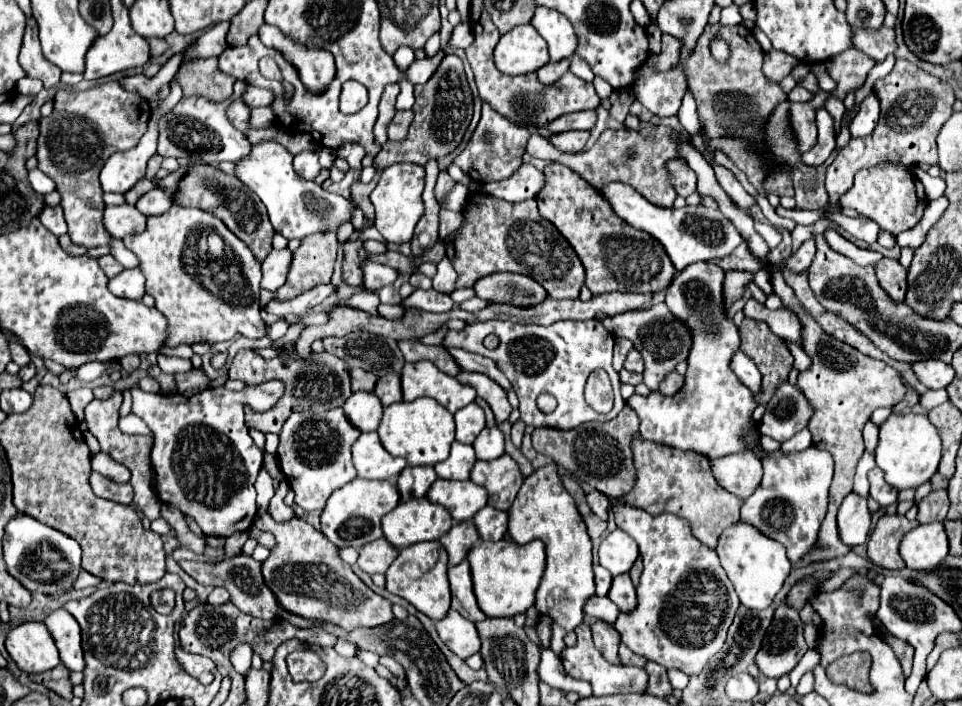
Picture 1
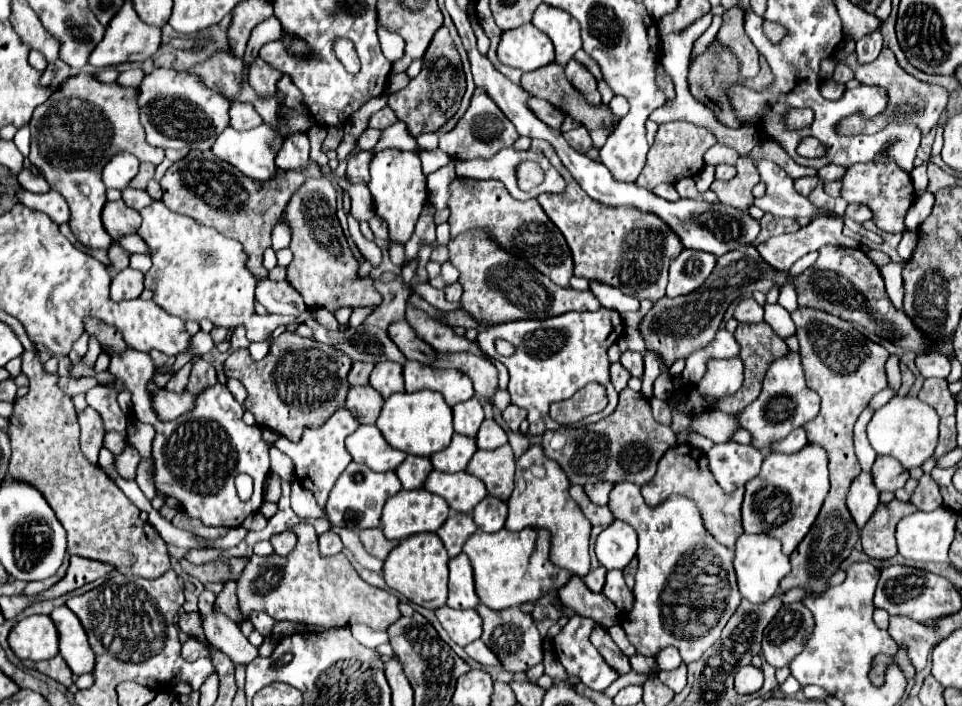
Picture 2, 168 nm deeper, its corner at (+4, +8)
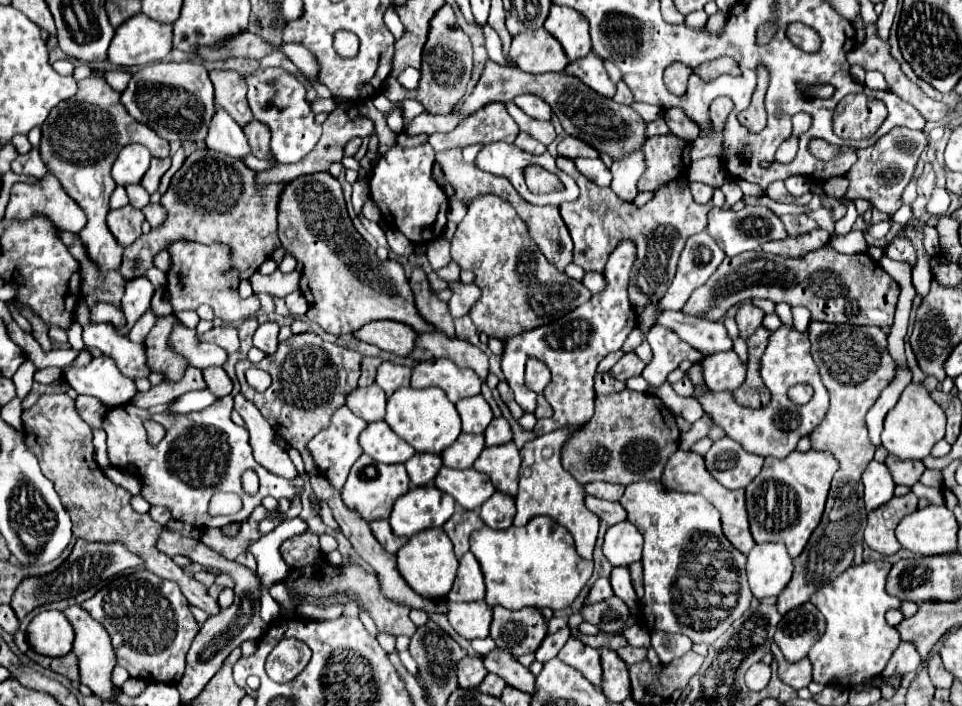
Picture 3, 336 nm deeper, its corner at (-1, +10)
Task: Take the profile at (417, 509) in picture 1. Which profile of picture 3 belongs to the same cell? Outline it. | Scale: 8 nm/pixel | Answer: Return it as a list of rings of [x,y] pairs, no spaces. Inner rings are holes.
[[[434,485],[412,487],[392,509],[390,525],[396,535],[412,537],[424,529],[444,525],[454,513],[456,501]]]

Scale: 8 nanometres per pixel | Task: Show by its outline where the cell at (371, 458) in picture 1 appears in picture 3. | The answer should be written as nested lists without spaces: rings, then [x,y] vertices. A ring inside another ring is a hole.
[[[386,421],[370,423],[360,435],[360,445],[366,455],[388,465],[406,463],[416,453],[414,447],[410,447],[388,427]]]

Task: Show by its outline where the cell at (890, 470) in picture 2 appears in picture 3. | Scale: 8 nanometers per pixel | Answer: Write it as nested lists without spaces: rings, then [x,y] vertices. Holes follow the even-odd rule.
[[[888,455],[886,465],[888,465],[896,485],[908,485],[908,487],[912,487],[926,469],[922,461],[900,461],[898,457],[892,457],[892,455]]]

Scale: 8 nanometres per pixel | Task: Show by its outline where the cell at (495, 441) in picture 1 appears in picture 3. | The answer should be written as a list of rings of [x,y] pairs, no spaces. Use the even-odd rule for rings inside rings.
[[[498,417],[488,425],[484,437],[486,437],[488,447],[490,445],[502,445],[502,443],[512,441],[512,429],[510,429],[510,425],[508,425],[508,421],[504,417]]]

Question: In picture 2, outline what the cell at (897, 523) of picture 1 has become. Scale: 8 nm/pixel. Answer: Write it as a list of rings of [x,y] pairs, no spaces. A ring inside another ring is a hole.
[[[891,501],[891,503],[881,503],[871,519],[865,523],[861,529],[861,541],[863,541],[863,553],[867,553],[873,559],[893,559],[897,555],[897,545],[895,545],[895,525],[915,513],[913,503],[901,503],[901,501]]]

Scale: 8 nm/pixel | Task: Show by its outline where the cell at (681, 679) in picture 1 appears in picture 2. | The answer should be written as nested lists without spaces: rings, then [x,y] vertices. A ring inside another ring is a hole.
[[[667,647],[663,649],[659,655],[657,655],[657,663],[659,663],[659,669],[663,671],[673,671],[681,665],[681,657],[679,657],[679,651],[675,647]]]

